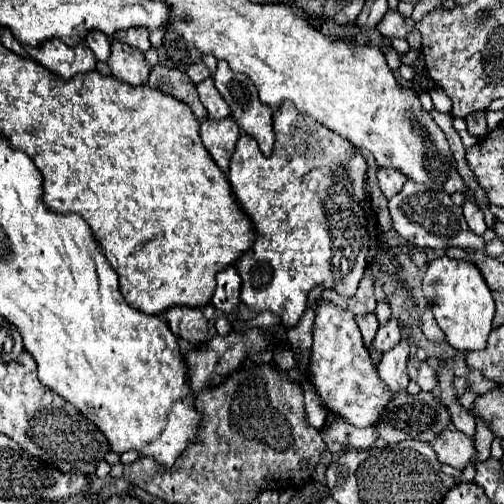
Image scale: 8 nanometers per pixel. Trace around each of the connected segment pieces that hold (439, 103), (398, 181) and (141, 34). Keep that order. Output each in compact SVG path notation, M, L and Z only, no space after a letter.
M430 85L430 87L428 87L428 93L430 93L430 97L432 97L432 101L434 101L434 107L436 107L438 111L450 113L452 101L448 99L448 95L446 95L438 85Z
M378 169L378 183L382 193L390 199L392 195L400 193L400 187L408 181L408 177L404 173L400 173L398 169Z
M128 29L122 33L122 41L140 49L142 53L146 53L152 47L148 41L148 29Z

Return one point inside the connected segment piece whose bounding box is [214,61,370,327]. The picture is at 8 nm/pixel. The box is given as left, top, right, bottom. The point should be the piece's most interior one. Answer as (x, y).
(307, 199)

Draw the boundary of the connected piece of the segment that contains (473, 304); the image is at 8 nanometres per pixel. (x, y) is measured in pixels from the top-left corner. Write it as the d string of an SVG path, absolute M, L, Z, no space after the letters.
M448 255L434 259L422 279L424 295L434 311L436 323L446 335L446 343L458 351L474 351L486 347L486 337L492 331L494 299L492 291L484 283L480 269L464 259L452 259Z

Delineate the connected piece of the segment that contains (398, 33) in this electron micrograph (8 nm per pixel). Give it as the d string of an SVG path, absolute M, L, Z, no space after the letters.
M388 9L384 19L378 23L378 31L384 37L406 37L408 31L414 29L414 21L410 23L410 19L404 19L396 9Z

